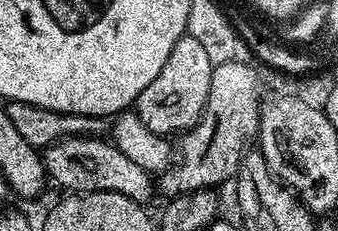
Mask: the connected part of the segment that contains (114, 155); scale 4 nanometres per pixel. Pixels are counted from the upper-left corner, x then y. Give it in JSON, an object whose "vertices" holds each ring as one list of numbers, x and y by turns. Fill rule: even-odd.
{"vertices":[[101,136,64,138,55,144,44,147,43,161,45,173,62,186,65,192,74,194,93,192,115,192,130,197,142,204,155,194,155,182,151,174,139,164,129,160,112,141],[153,180,153,182,152,182]]}

